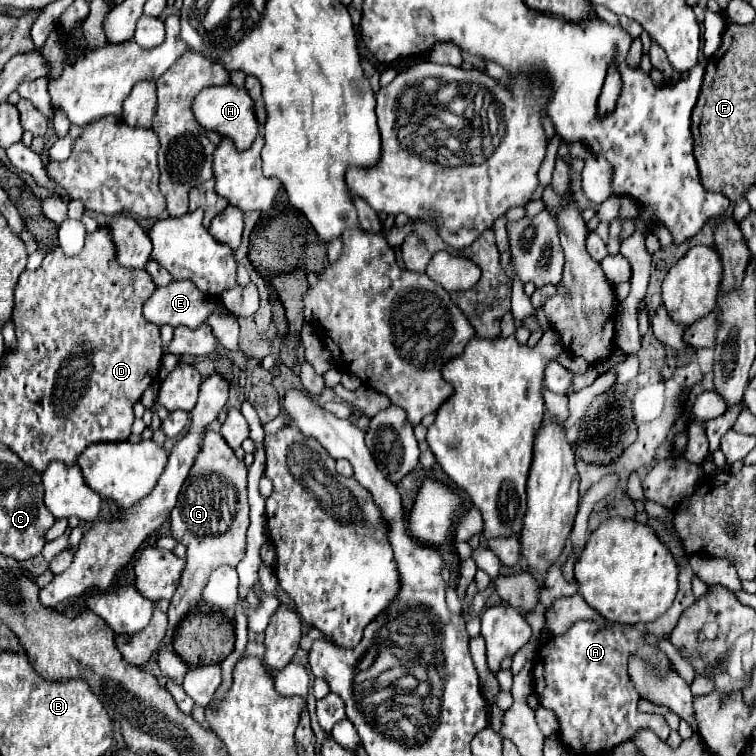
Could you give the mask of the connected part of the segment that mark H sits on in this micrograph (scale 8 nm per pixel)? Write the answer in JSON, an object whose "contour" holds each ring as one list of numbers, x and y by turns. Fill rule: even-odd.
{"contour":[[233,83,211,85,201,89,201,93,197,93,197,97,193,99,193,115,197,117,197,123,203,125,203,129,217,131,223,137,233,139,237,149,247,149,259,135,259,123,253,113,253,101,245,87,235,87]]}

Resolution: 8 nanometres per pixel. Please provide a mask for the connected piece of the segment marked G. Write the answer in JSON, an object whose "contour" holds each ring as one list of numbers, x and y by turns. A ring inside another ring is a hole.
{"contour":[[205,431,201,449,185,485,181,497,171,511,171,535,177,543,187,547,187,565,181,575,177,593,169,605,169,629,161,647,171,645,177,623,189,613,189,609,201,601,201,589,205,587,211,571,221,565,237,565,245,557,245,533,249,527,249,501,247,501,247,467,239,461,225,439,215,431]]}

